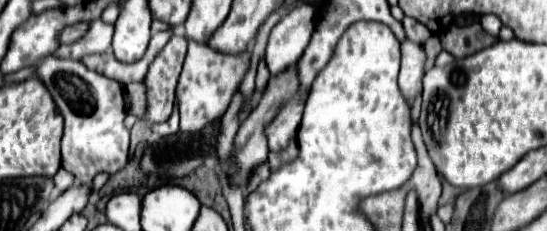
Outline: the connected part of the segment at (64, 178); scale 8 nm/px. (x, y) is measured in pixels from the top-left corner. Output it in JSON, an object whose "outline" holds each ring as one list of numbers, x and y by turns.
{"outline":[[60,169,60,171,54,175,54,191,52,191,52,199,58,197,60,193,64,193,64,189,70,189,70,187,72,187,72,181,74,181,74,177,72,177,68,171]]}

